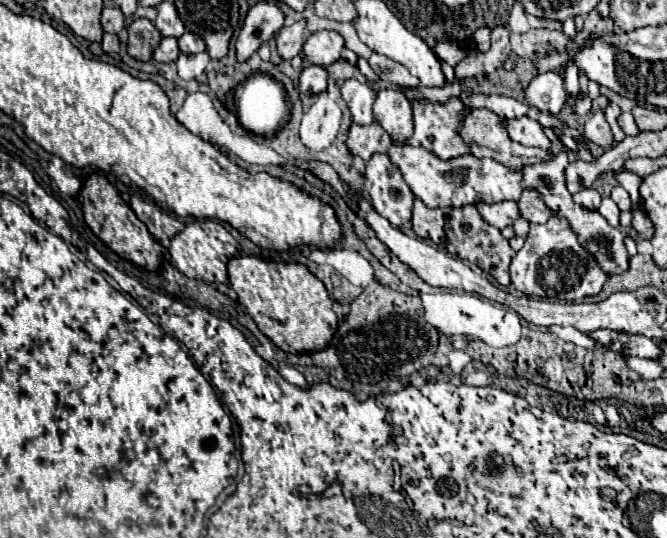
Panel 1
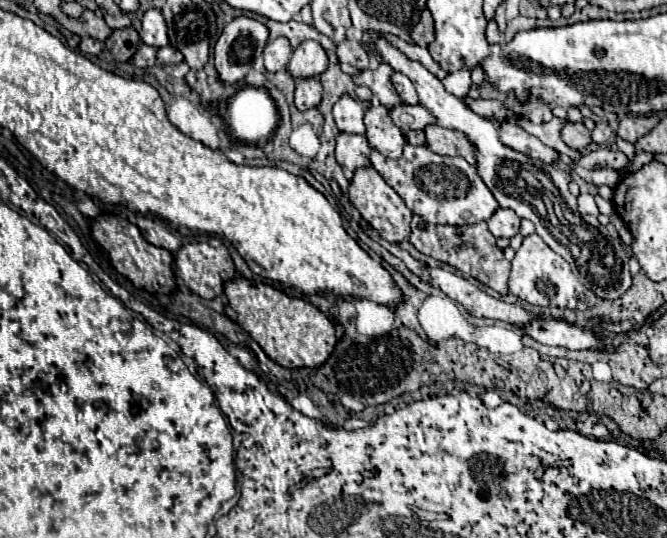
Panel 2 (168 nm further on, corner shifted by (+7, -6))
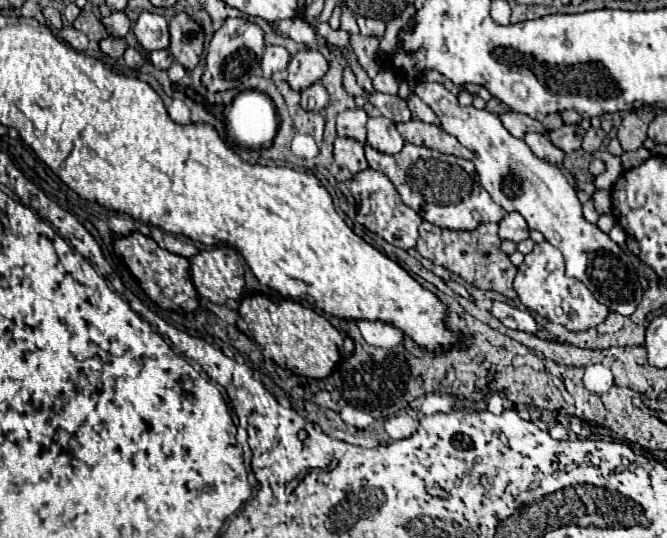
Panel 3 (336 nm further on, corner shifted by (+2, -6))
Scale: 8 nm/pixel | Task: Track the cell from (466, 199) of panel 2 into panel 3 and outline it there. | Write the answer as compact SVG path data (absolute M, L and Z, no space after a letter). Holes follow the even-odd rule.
M406 142L398 154L382 154L372 146L364 146L364 156L368 166L388 176L388 180L398 190L402 202L416 210L424 220L434 226L448 230L474 230L484 222L500 222L506 214L502 206L498 206L490 194L478 184L474 164L470 160L442 154L438 150L416 146Z

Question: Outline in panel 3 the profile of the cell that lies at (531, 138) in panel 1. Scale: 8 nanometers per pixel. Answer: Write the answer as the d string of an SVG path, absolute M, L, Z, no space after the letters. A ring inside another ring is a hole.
M528 132L526 134L526 144L530 144L530 150L542 158L542 160L548 160L552 164L562 164L564 160L564 152L560 148L556 148L544 134L538 134L538 132Z

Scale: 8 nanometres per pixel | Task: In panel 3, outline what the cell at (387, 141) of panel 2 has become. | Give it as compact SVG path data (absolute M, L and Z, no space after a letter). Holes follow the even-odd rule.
M370 118L366 124L368 144L384 154L398 154L404 146L402 136L398 134L396 126L388 118Z

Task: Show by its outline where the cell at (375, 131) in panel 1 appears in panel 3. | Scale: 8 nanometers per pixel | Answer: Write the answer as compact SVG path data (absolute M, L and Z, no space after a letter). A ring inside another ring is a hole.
M336 138L336 142L334 142L334 162L340 168L348 168L352 174L368 168L362 144L352 140L352 138Z

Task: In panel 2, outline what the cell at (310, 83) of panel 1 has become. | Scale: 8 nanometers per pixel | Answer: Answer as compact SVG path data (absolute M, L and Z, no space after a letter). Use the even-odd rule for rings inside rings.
M301 78L295 88L295 106L299 110L309 110L321 102L321 82L317 78Z

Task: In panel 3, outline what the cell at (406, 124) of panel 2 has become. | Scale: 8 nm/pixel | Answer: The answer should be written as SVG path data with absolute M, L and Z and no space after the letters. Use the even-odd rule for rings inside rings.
M376 92L376 94L368 96L368 102L372 102L392 122L396 122L396 120L398 122L408 122L412 118L410 110L408 110L408 104L400 96Z

